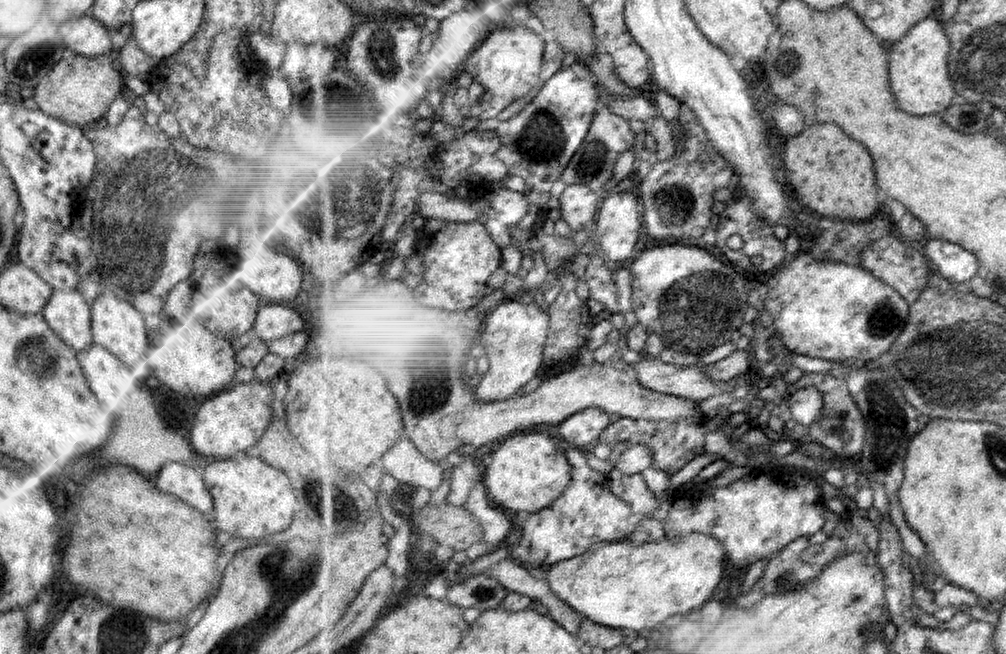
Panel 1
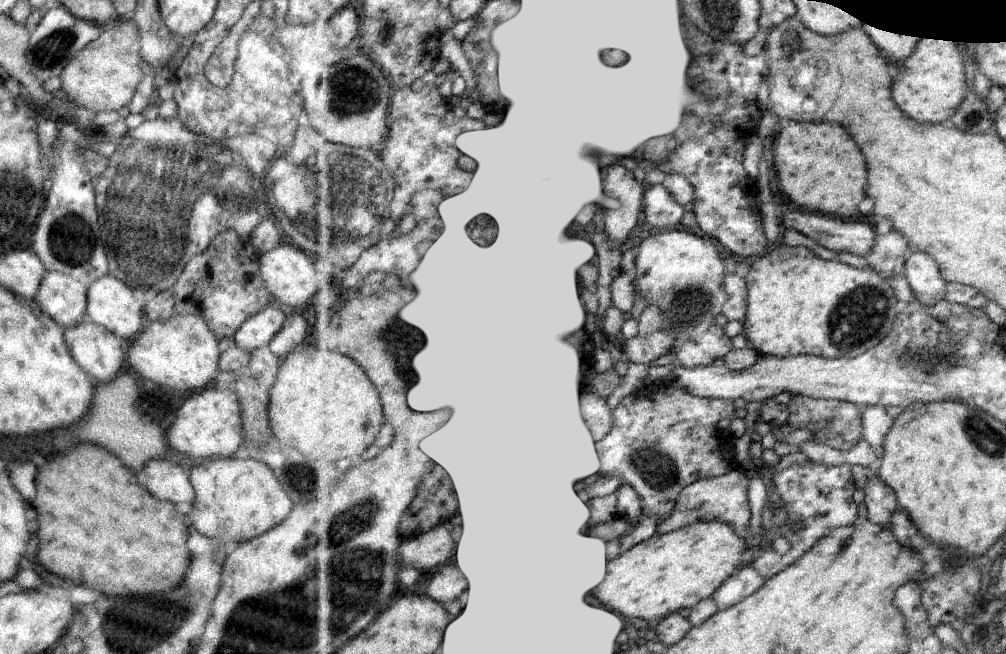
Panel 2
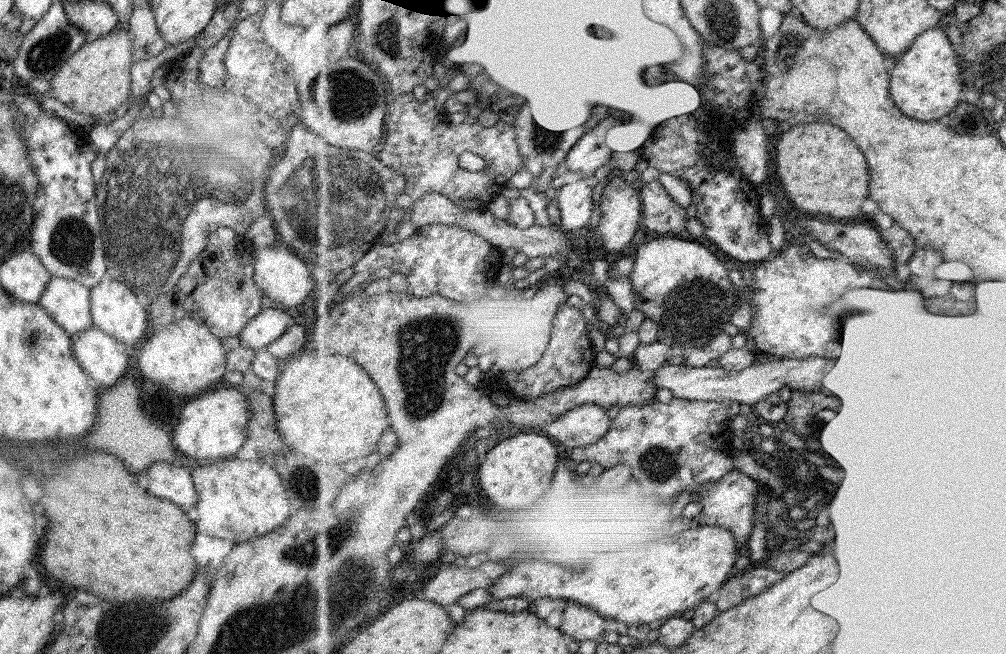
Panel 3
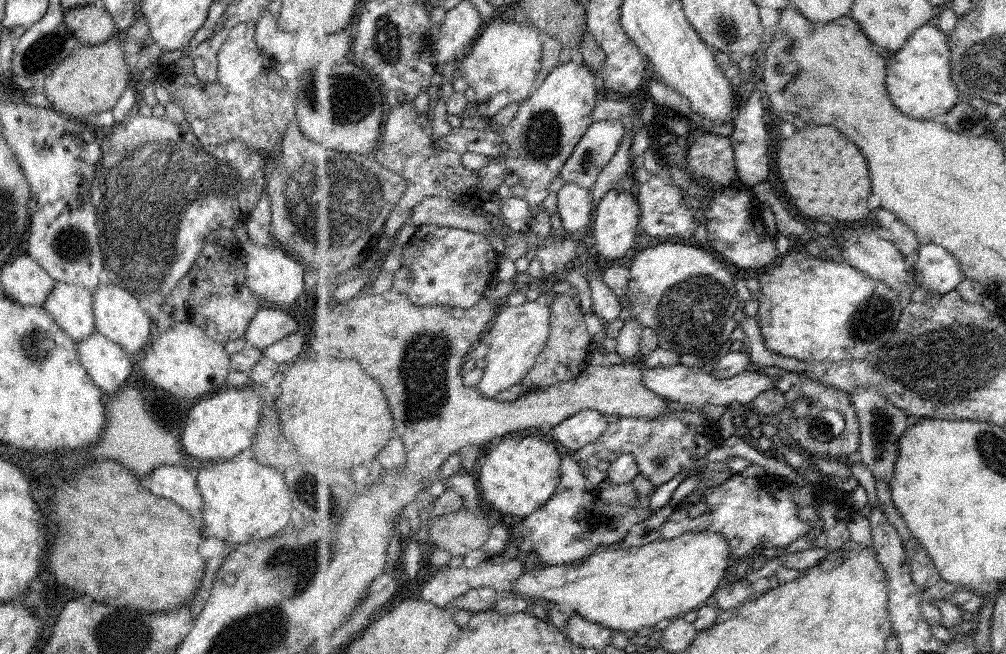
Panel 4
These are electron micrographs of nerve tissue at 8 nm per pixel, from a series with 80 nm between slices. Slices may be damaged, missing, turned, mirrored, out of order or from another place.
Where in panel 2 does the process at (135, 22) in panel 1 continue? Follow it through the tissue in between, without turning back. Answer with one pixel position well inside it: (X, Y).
(187, 1)

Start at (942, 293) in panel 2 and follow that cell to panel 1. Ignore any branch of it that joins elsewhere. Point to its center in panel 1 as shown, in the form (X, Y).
(955, 265)

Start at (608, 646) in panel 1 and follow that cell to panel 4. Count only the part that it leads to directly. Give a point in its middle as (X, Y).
(584, 633)

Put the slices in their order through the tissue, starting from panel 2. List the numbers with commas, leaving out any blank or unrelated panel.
2, 3, 4, 1

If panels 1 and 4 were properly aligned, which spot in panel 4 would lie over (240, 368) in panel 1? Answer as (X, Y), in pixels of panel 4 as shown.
(236, 372)

